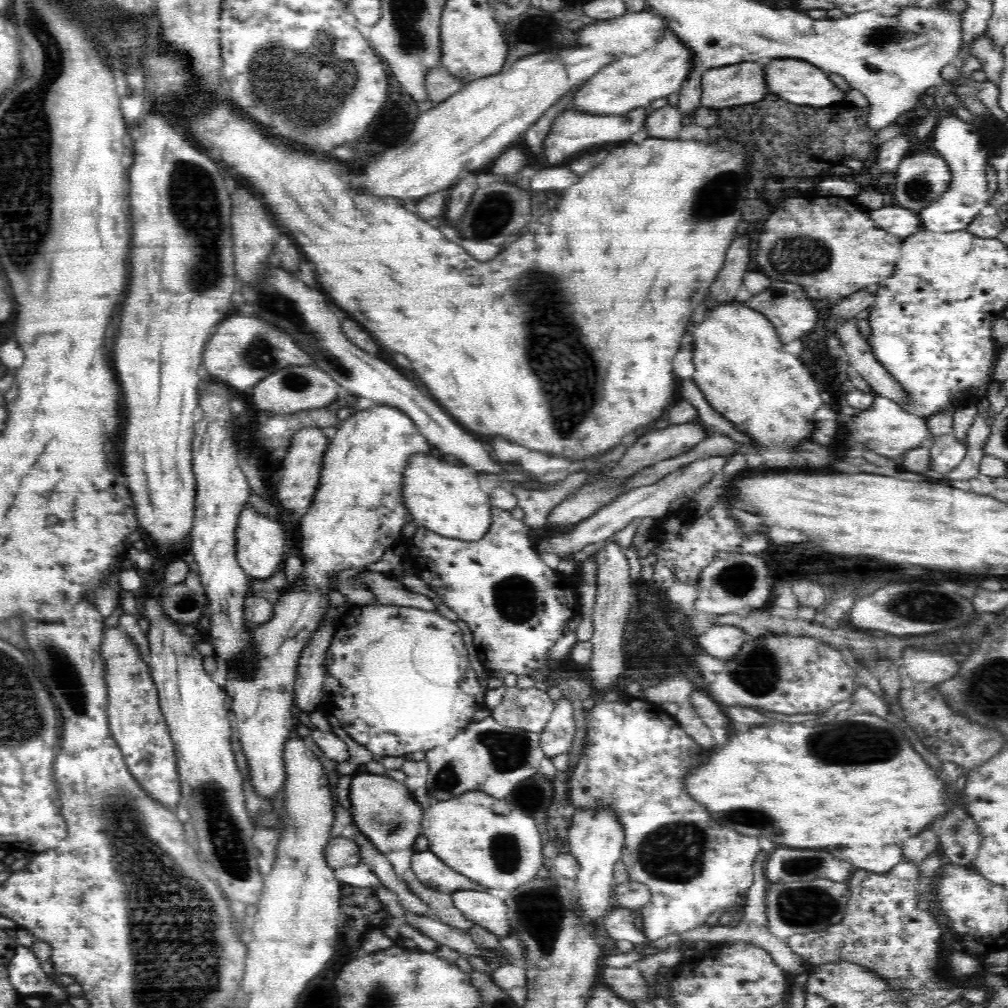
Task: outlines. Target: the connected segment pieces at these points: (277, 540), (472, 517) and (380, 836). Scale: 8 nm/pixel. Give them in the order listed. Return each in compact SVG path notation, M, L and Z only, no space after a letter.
M246 503L237 522L237 560L239 565L254 580L268 580L278 573L276 566L284 562L284 532L279 521L271 520Z
M418 451L407 458L401 488L402 502L406 505L406 510L413 516L413 522L436 534L474 542L482 538L486 534L487 528L491 526L490 497L486 491L482 490L477 476L468 466L454 466L453 463L446 462L444 457L433 457L429 452Z
M362 771L353 775L349 800L352 804L352 824L358 827L366 839L374 843L380 853L410 849L414 840L424 833L422 820L426 808L422 808L415 800L405 782Z

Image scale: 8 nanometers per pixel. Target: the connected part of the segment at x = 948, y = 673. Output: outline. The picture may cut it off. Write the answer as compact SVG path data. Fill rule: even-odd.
M910 646L903 650L901 662L906 674L915 682L941 683L952 678L959 669L959 662L950 655Z

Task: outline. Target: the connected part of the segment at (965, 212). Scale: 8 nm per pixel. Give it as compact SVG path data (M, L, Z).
M949 109L943 112L942 118L935 125L933 150L938 152L948 163L952 180L948 190L938 200L918 213L923 230L938 232L964 230L980 215L980 210L991 199L985 171L987 159L990 158L990 155L983 148L979 134L974 132L971 126L972 124L964 121Z

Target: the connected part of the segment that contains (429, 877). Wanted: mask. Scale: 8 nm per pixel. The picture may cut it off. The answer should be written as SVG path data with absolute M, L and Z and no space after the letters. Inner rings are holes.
M429 849L425 851L413 850L410 868L416 873L418 880L428 888L450 896L456 890L474 889L479 892L489 892L490 889L484 888L481 884L456 872Z

